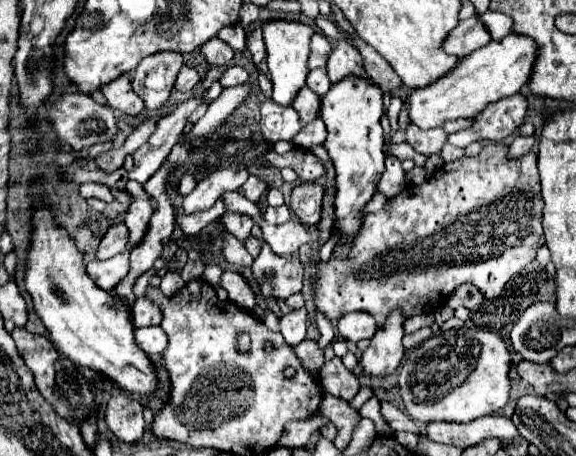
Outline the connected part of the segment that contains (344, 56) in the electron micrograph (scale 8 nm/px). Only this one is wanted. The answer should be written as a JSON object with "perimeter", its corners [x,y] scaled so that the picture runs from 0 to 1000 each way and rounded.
{"perimeter":[[[589,94],[589,99],[582,103],[582,112],[578,112],[575,125],[571,125],[568,156],[571,156],[575,182],[595,178],[602,164],[613,164],[613,169],[644,178],[644,169],[641,169],[641,164],[634,160],[634,151],[630,151],[627,116],[623,116],[616,103],[602,99],[602,94]]]}

